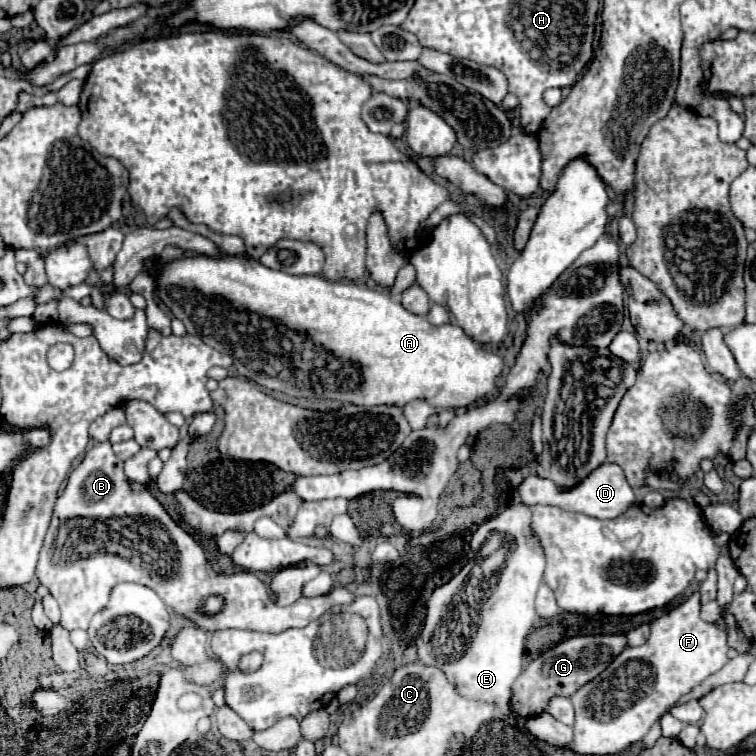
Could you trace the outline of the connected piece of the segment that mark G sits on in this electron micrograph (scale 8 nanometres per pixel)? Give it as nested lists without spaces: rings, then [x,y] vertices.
[[[599,634],[599,636],[575,636],[559,642],[547,652],[539,654],[517,678],[513,686],[513,710],[521,718],[535,716],[547,708],[549,698],[553,696],[571,696],[583,684],[599,676],[615,656],[623,652],[627,638],[623,634]]]

